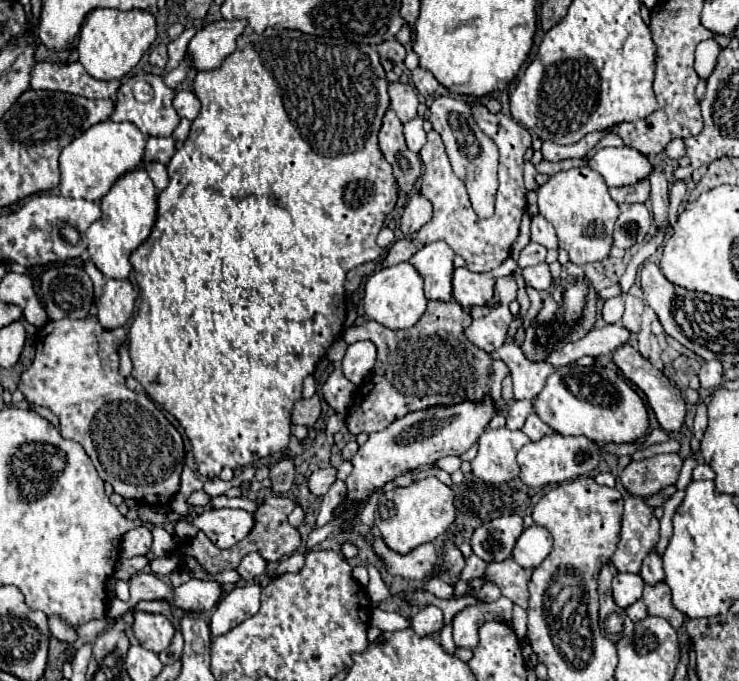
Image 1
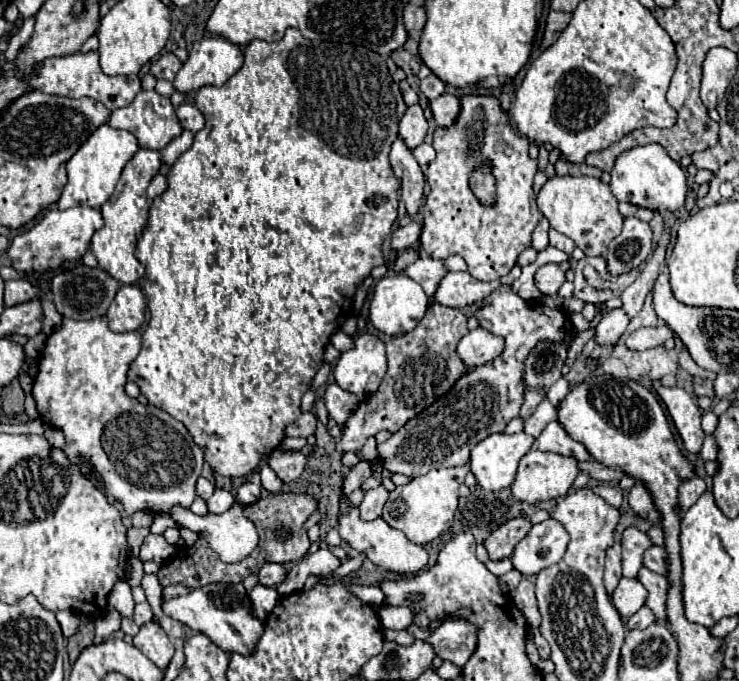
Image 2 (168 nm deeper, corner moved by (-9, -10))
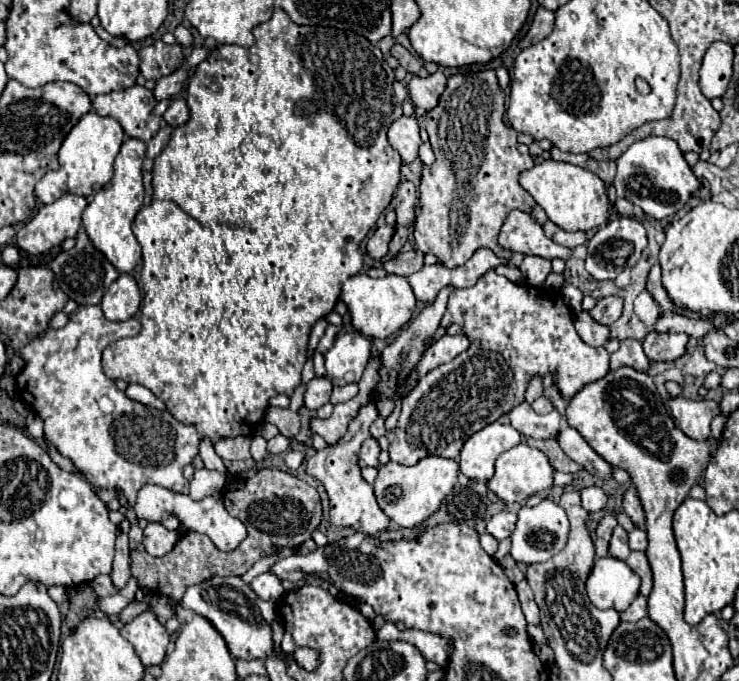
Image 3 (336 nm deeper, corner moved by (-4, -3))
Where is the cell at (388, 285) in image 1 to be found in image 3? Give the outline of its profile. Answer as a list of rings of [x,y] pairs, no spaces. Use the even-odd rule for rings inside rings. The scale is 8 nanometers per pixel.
[[[357,273],[345,281],[341,291],[341,301],[349,309],[351,325],[369,339],[387,339],[395,335],[403,325],[409,323],[417,303],[405,277],[387,275],[383,279],[371,279],[369,275],[363,273]]]

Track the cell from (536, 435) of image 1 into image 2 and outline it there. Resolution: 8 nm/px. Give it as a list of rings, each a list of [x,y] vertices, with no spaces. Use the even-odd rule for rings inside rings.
[[[550,422],[542,434],[536,438],[536,448],[538,450],[546,450],[546,452],[556,452],[560,456],[576,456],[580,462],[590,460],[590,454],[586,452],[586,448],[572,440],[558,422]]]

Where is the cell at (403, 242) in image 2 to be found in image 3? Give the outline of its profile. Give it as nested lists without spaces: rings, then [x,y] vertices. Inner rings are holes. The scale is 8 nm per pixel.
[[[381,225],[375,229],[375,233],[367,239],[367,255],[371,259],[383,259],[389,251],[389,239],[393,237],[395,225]]]

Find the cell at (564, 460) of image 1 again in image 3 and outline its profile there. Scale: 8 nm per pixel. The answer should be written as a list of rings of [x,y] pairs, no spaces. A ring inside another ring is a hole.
[[[519,443],[517,447],[501,453],[495,461],[495,475],[487,481],[487,489],[493,491],[505,503],[525,503],[527,497],[545,491],[553,485],[553,467],[547,461],[547,455],[539,449],[529,447],[527,443]]]

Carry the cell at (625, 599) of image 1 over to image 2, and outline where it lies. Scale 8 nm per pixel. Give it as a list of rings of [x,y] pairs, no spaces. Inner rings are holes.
[[[620,578],[620,584],[612,594],[612,604],[622,616],[630,618],[644,606],[646,598],[648,598],[648,590],[638,578]]]

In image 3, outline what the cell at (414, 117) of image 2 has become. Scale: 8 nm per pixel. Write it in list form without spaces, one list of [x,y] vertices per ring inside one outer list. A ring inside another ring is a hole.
[[[399,117],[389,127],[389,143],[395,151],[399,151],[403,163],[413,163],[417,159],[417,151],[421,145],[419,139],[419,125],[415,117]]]

